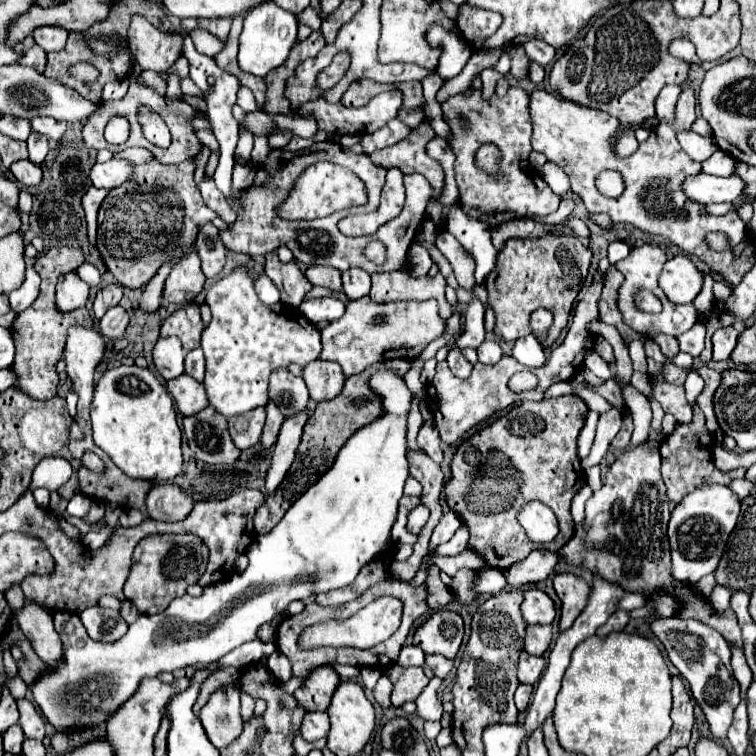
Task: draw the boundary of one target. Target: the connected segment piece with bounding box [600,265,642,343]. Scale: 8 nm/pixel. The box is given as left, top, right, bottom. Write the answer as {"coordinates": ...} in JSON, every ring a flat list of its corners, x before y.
{"coordinates":[[614,265,606,273,608,273,608,279,606,279,606,285,604,285,604,291,602,291,602,299,600,299,600,317,602,317,602,321,614,325,620,331,620,335,624,337,626,343,630,343,632,339,642,339,640,333,632,331,622,321,622,313,618,309,618,289,622,285,622,275,616,271]]}

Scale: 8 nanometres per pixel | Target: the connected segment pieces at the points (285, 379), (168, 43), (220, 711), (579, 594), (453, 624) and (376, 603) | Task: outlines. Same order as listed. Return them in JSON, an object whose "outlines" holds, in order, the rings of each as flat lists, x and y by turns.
{"outlines":[[[276,369,270,373,268,399,278,405,284,417,290,417,308,407,308,389,302,377,292,375,288,369]],[[134,15,128,31,128,43,140,69,170,69,182,55,182,35,160,33,144,17]],[[228,685,210,695,208,703,200,711,200,721,208,733,208,739,222,749,236,741,242,733,240,717,240,689,238,685]],[[560,573,560,575,554,575,554,589,562,601,560,631,566,631,572,627,572,623,582,613,582,609,588,605,590,587,584,579,572,573]],[[450,609,434,611,424,625,416,629,414,645,424,653,438,653,454,659,464,635,462,617]],[[378,597,360,609,356,615,344,621,328,621,306,627,300,633,298,645,302,649,316,649,318,647,354,647,354,649,370,649,382,641,386,641,400,625,402,617,402,601,396,597]]]}

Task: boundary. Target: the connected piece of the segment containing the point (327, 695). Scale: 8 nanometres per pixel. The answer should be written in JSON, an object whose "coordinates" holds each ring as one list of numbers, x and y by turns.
{"coordinates":[[322,665,310,673,306,683,294,693,294,697,302,707,306,707,306,711,326,711,338,685,340,675,332,667]]}

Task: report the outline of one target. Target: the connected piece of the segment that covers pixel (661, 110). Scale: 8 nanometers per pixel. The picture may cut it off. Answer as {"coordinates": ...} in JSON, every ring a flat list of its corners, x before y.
{"coordinates":[[668,85,660,91,656,99,656,117,660,121,670,121,674,117,674,109,676,109,676,101,680,93,682,93,680,85]]}

